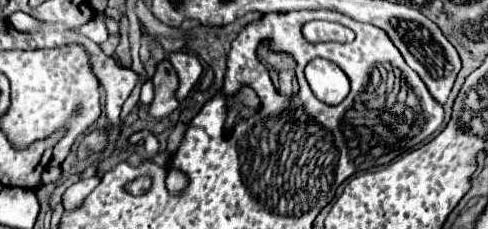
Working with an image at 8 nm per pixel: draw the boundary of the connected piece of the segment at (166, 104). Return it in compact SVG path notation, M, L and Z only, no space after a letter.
M168 60L160 62L156 68L156 80L154 84L154 102L152 102L152 116L154 118L164 118L168 116L172 110L176 110L178 100L176 100L176 90L178 90L178 76L172 68L172 64Z

